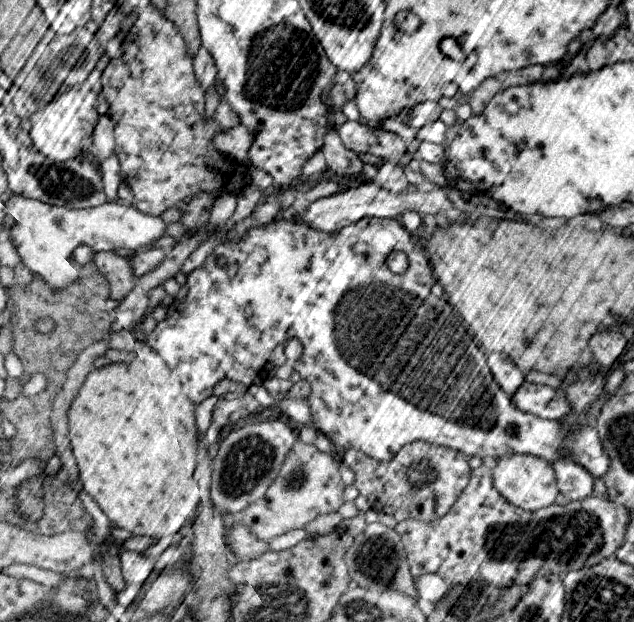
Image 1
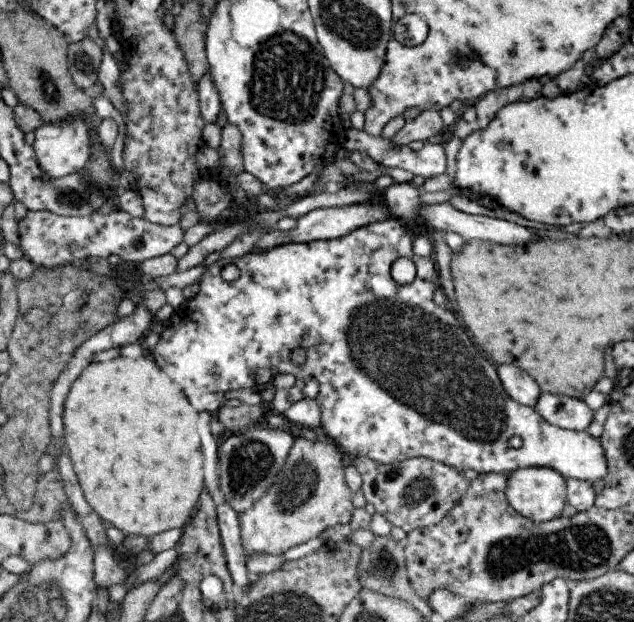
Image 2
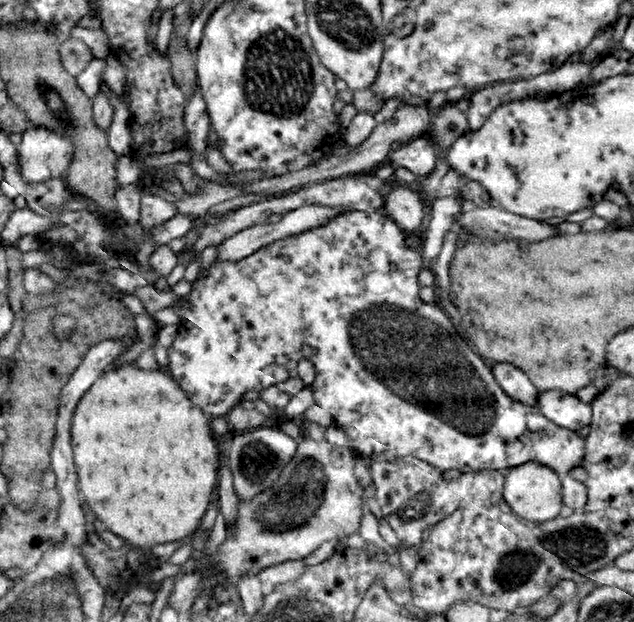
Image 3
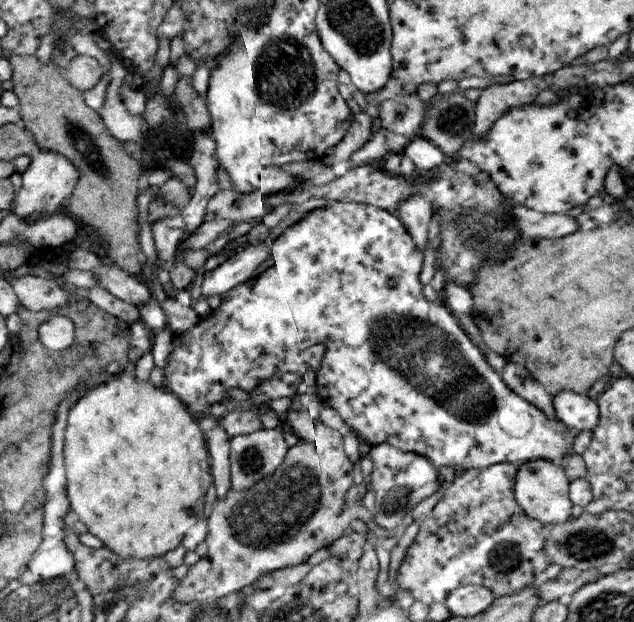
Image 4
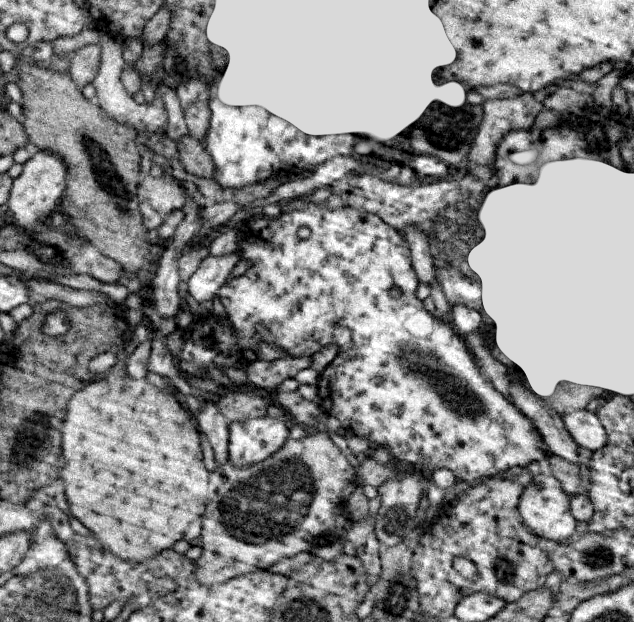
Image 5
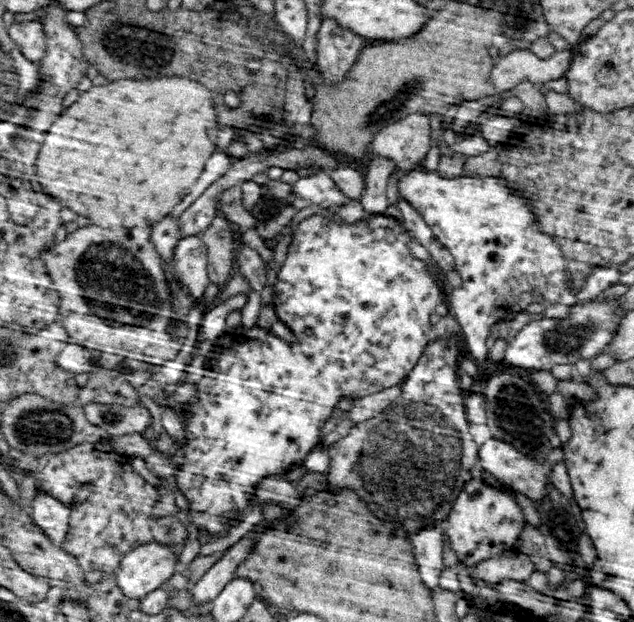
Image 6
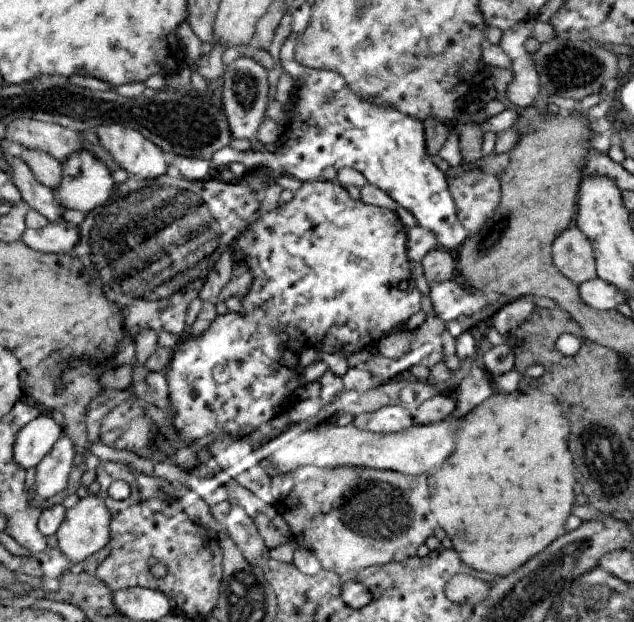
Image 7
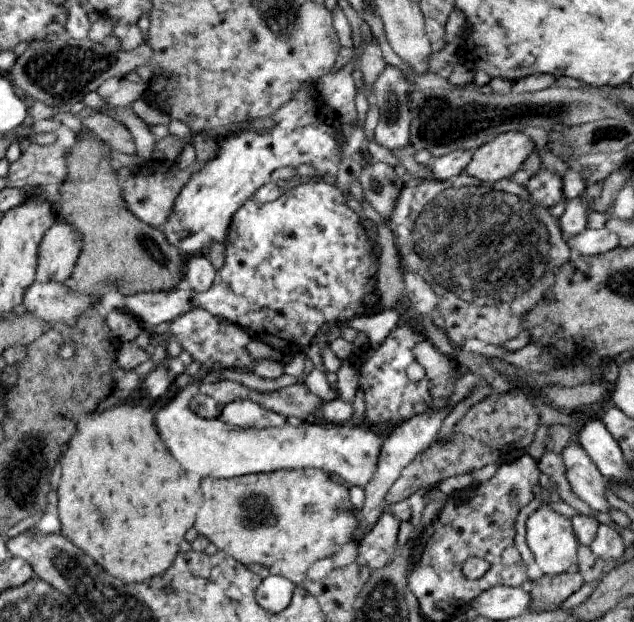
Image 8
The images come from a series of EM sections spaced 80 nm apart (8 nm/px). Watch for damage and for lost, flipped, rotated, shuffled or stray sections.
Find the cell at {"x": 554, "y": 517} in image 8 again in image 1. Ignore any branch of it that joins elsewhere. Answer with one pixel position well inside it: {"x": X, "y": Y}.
{"x": 527, "y": 482}

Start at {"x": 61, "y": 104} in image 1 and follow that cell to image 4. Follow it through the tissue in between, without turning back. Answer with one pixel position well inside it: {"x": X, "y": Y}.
{"x": 50, "y": 181}

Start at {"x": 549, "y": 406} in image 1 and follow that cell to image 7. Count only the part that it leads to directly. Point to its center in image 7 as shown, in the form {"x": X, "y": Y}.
{"x": 34, "y": 443}

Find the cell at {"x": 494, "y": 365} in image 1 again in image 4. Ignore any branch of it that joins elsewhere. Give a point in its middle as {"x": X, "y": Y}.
{"x": 514, "y": 377}

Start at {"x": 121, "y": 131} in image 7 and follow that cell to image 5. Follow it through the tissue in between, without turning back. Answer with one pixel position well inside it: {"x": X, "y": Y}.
{"x": 500, "y": 116}

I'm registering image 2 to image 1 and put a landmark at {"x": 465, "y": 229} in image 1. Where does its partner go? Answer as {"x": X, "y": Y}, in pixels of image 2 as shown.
{"x": 471, "y": 238}

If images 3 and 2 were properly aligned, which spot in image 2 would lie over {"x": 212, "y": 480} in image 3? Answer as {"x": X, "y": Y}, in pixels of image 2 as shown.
{"x": 204, "y": 474}

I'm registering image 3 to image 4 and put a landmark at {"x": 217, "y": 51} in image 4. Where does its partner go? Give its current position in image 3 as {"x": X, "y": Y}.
{"x": 207, "y": 35}

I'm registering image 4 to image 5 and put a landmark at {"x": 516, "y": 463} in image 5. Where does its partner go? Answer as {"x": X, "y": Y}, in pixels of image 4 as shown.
{"x": 514, "y": 453}

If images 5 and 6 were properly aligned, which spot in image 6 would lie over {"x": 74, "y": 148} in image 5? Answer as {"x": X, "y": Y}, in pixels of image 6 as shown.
{"x": 444, "y": 47}

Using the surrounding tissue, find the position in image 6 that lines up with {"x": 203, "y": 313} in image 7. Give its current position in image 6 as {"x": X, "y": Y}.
{"x": 331, "y": 423}

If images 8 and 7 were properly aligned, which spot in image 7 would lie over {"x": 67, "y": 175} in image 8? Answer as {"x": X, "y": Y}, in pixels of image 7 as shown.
{"x": 566, "y": 175}

